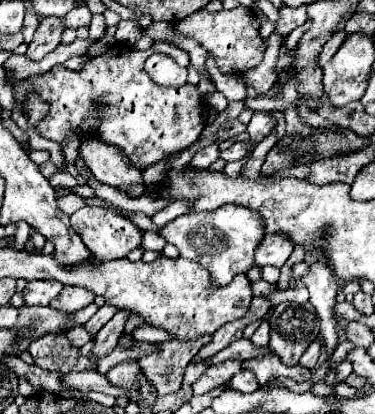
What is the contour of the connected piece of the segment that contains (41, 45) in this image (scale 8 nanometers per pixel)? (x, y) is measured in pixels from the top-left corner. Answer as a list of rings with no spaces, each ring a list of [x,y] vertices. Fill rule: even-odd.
[[[55,16],[43,18],[39,22],[39,28],[35,30],[35,36],[33,36],[31,44],[29,44],[27,56],[31,60],[41,60],[45,54],[53,52],[61,44],[63,30],[65,30],[63,18],[55,18]]]

